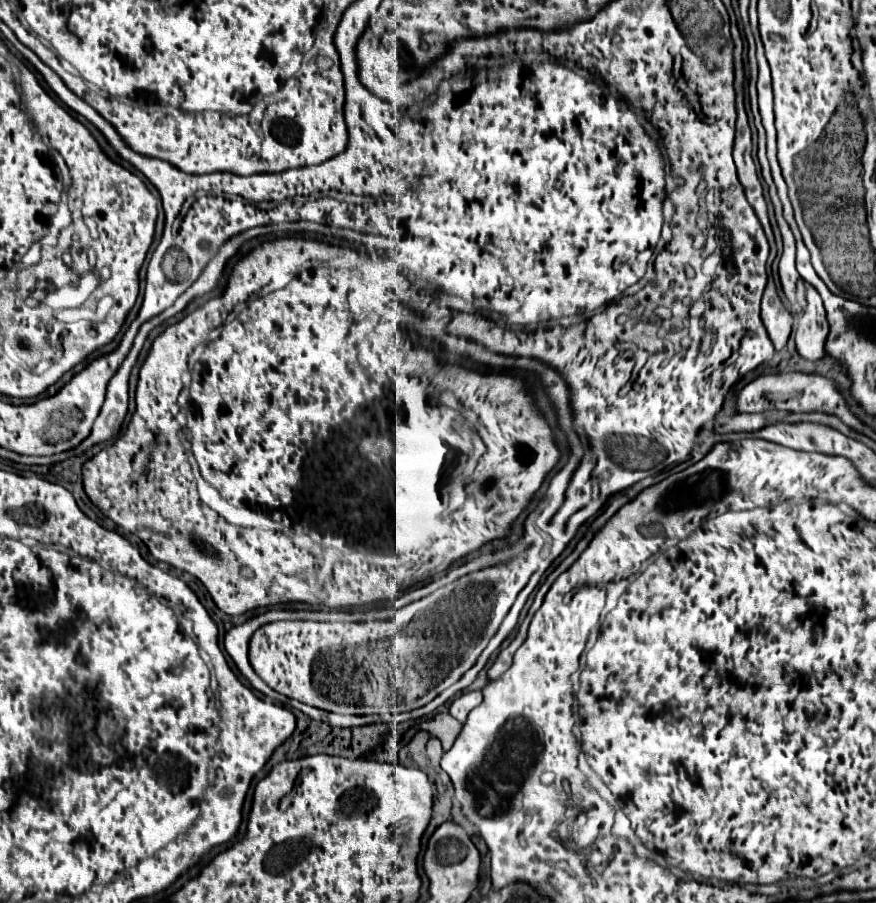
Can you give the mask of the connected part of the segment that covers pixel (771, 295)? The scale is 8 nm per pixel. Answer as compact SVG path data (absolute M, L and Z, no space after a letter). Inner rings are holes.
M773 278L769 280L769 284L765 288L760 307L761 320L763 320L763 324L765 324L767 332L769 332L769 338L771 338L773 346L775 346L775 350L781 350L789 340L791 326L793 326L793 316L783 306L783 302L781 302L781 298L777 294Z

